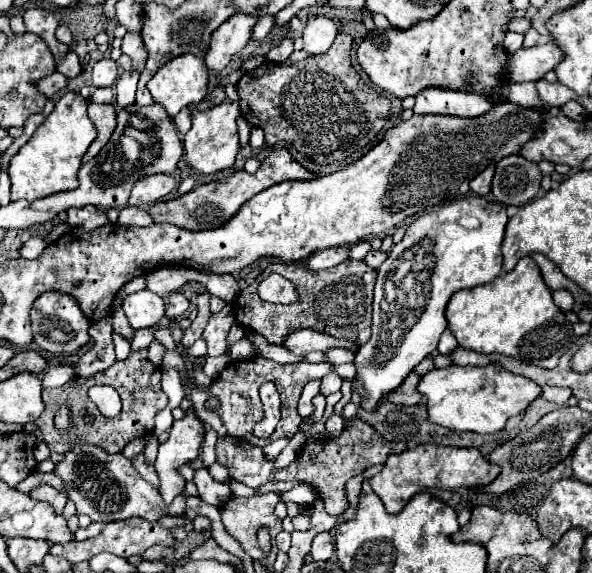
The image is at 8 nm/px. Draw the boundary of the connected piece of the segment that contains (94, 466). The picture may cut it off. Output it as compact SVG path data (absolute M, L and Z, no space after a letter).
M74 441L70 451L64 453L64 459L56 463L56 469L52 471L58 475L66 489L66 497L74 501L78 513L86 513L92 521L110 523L120 521L128 517L144 517L148 521L156 521L162 515L180 515L184 513L185 499L189 496L198 496L198 491L193 482L187 482L183 493L178 495L172 505L164 505L160 493L154 485L150 485L132 465L132 459L124 457L122 453L108 453L92 443L86 441Z

